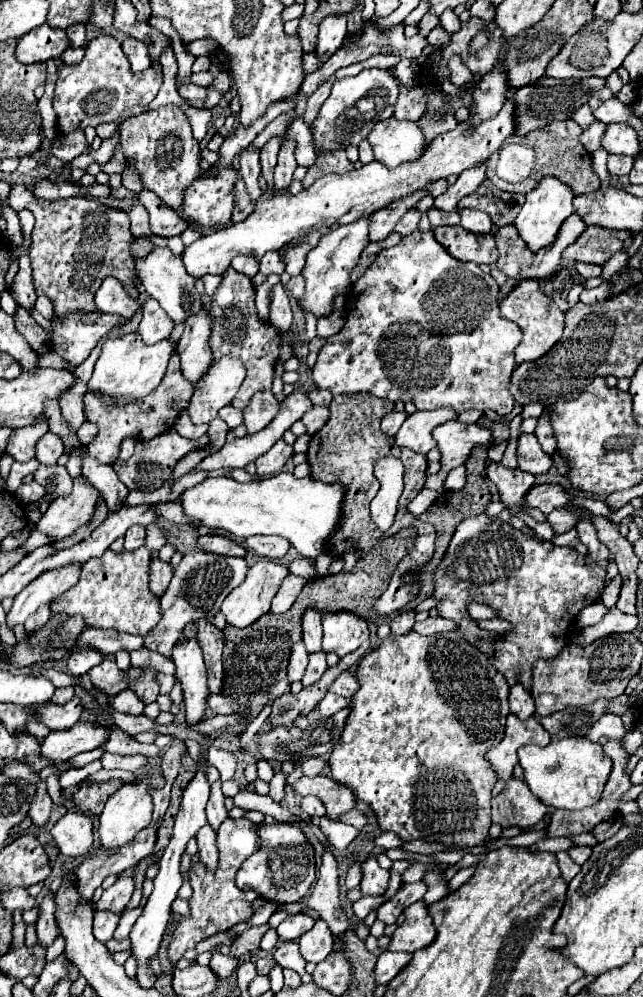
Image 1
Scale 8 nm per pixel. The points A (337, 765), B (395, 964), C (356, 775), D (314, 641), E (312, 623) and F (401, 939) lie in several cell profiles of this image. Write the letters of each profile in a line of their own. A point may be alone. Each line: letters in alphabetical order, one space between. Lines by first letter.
A C
B
D E
F

